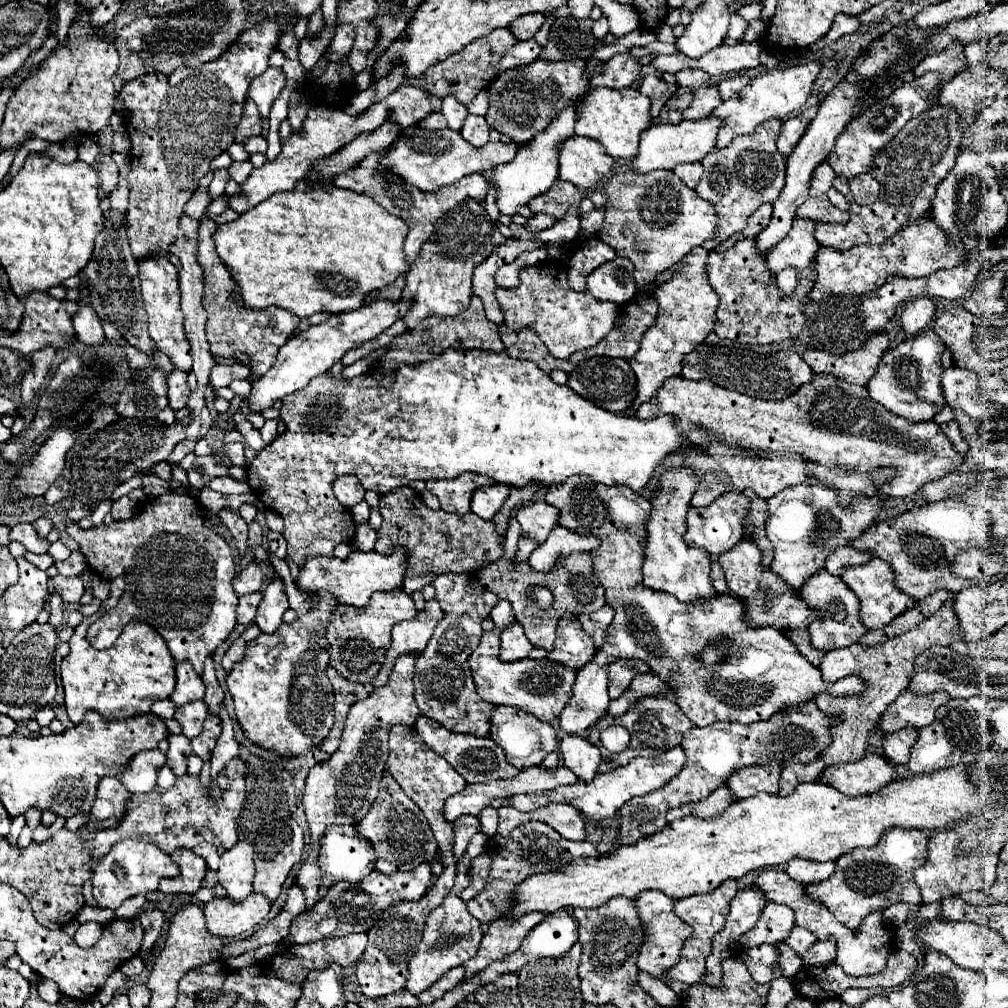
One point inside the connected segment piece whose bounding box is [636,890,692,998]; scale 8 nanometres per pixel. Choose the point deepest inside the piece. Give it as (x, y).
(665, 933)

